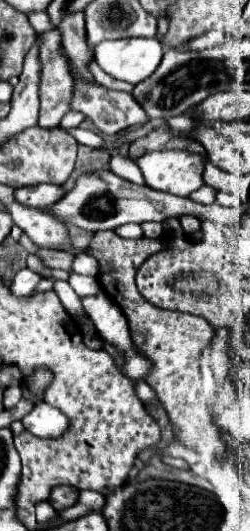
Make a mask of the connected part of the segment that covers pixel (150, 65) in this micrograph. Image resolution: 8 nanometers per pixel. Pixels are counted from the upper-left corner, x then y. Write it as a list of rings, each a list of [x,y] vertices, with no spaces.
[[[157,38],[105,40],[93,48],[93,56],[109,76],[139,84],[157,70],[163,58],[163,46]]]

